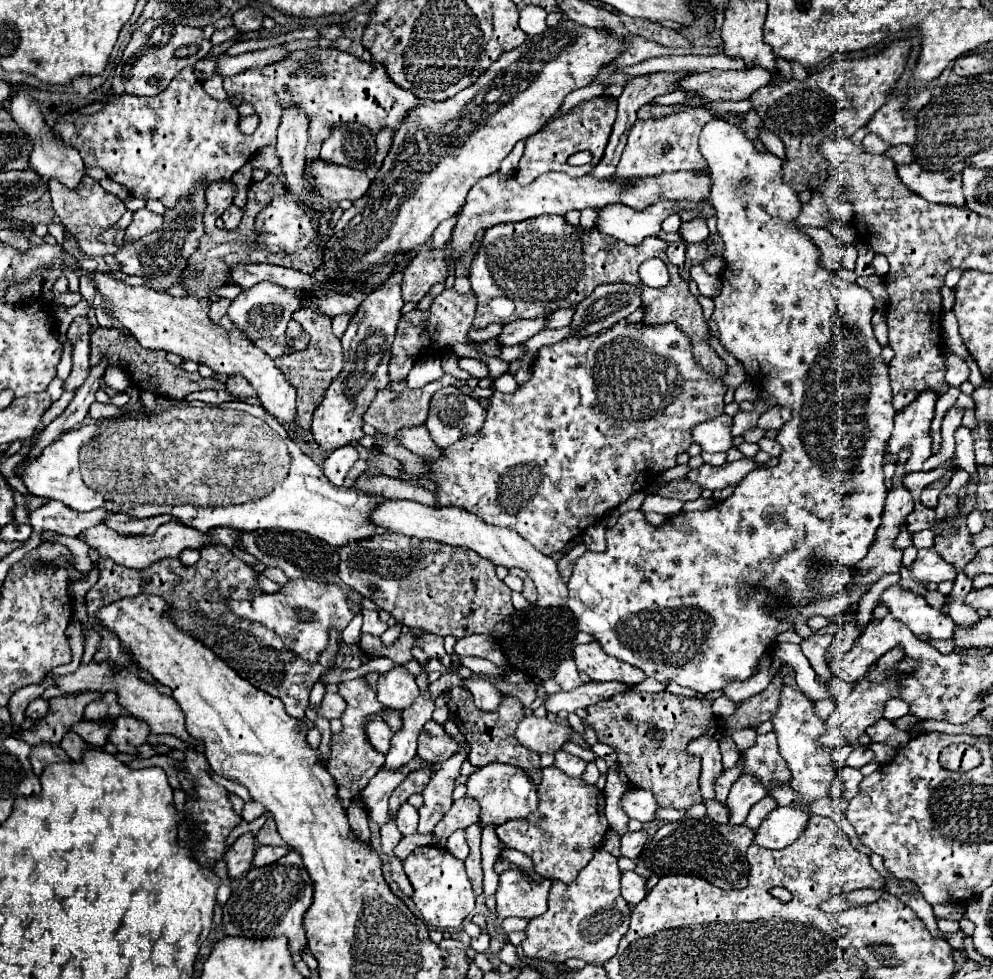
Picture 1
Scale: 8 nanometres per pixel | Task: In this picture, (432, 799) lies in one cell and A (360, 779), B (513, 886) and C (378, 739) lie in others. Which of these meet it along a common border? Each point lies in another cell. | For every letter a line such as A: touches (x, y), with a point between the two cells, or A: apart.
A: apart
B: apart
C: apart

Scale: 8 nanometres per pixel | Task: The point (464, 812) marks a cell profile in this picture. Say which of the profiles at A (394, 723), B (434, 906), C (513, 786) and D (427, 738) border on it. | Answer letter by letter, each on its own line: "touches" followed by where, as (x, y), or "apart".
A: apart
B: touches (438, 845)
C: touches (478, 806)
D: apart

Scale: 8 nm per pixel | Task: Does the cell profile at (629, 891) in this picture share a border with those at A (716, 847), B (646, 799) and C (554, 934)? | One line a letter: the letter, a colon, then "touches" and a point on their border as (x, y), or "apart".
A: touches (639, 874)
B: apart
C: touches (621, 894)

